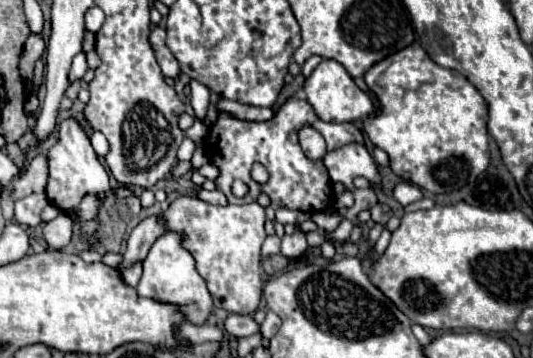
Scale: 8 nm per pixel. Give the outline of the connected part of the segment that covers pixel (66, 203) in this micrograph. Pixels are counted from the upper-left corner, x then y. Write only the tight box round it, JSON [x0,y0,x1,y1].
[47,121,109,213]

